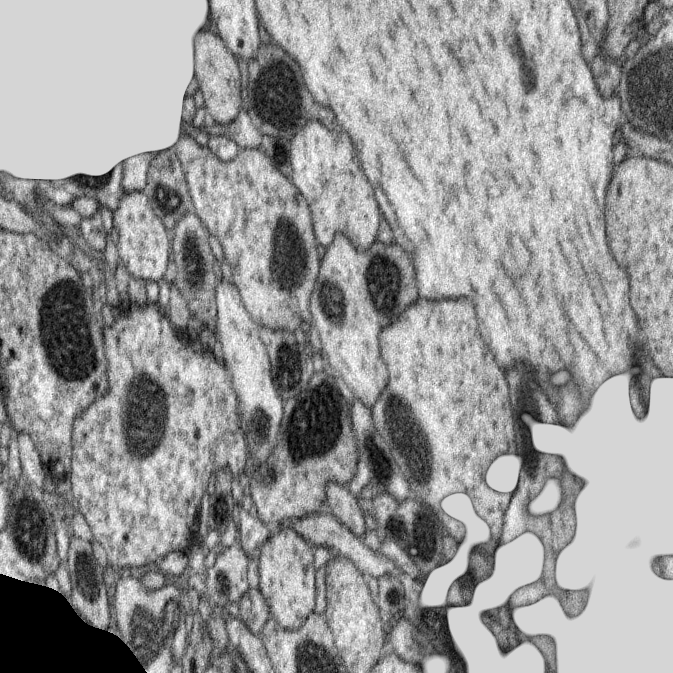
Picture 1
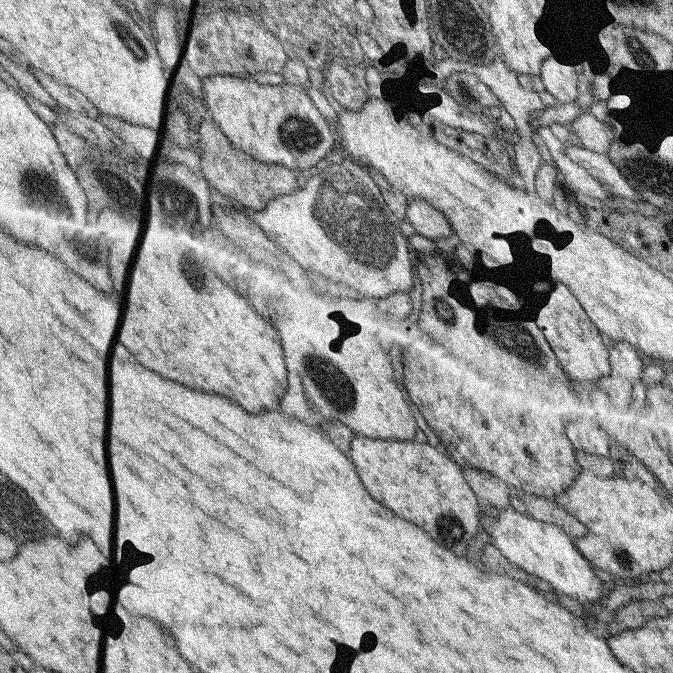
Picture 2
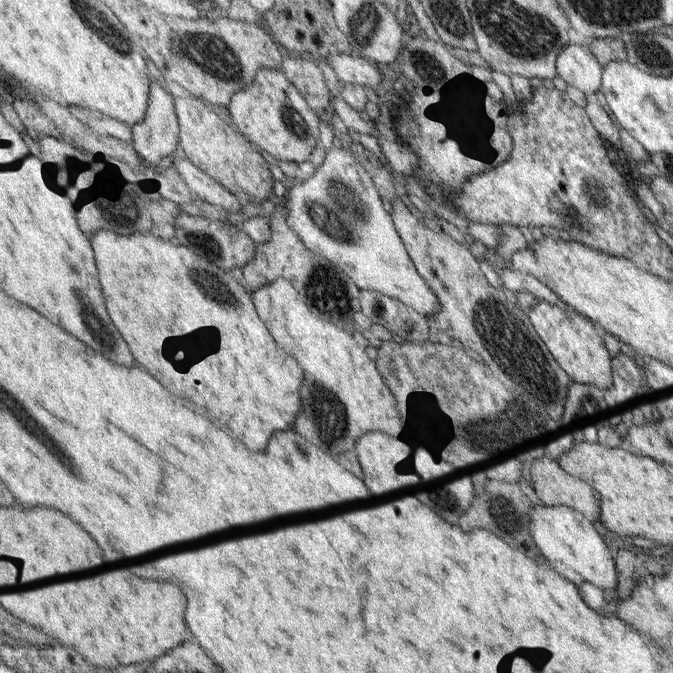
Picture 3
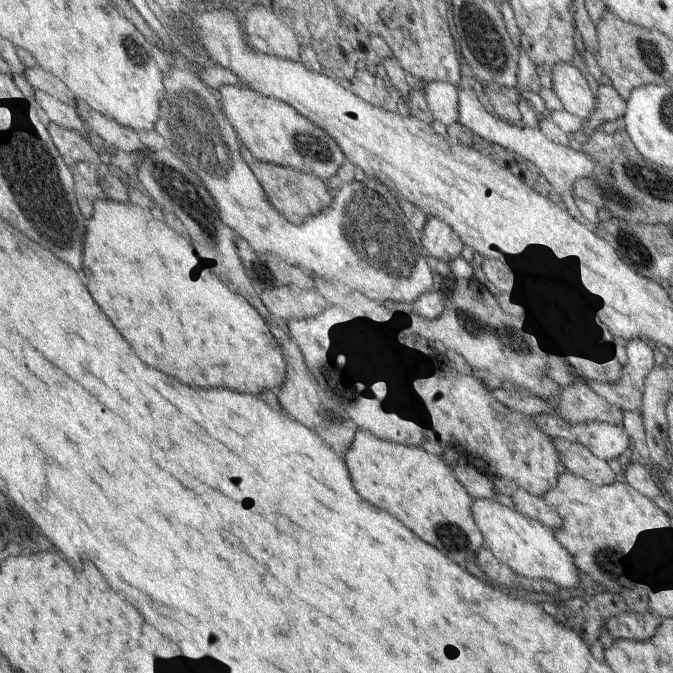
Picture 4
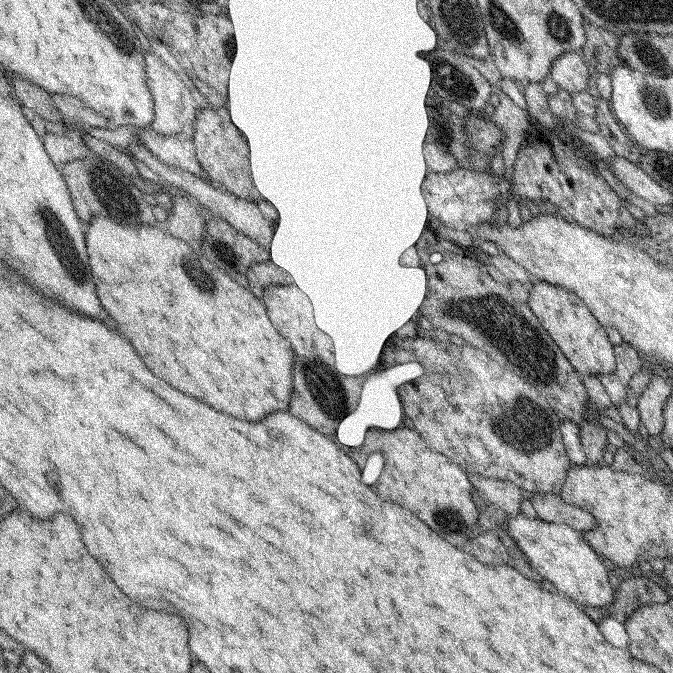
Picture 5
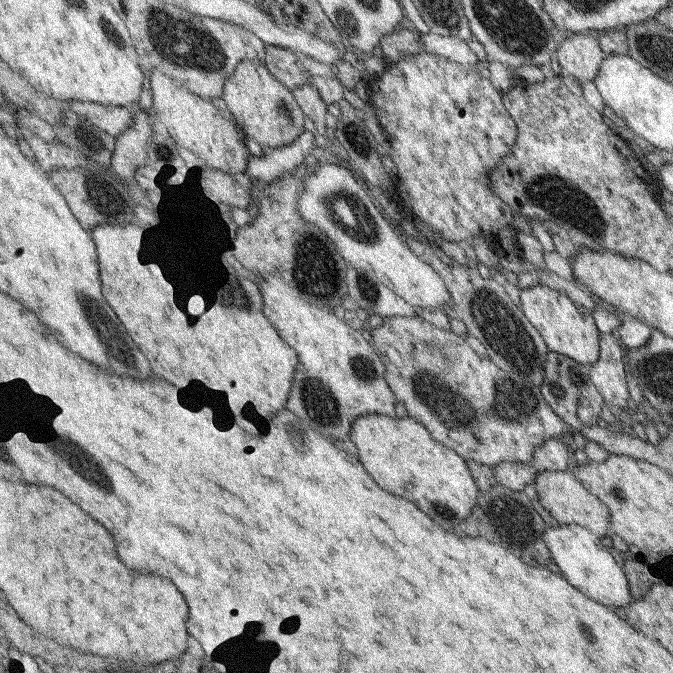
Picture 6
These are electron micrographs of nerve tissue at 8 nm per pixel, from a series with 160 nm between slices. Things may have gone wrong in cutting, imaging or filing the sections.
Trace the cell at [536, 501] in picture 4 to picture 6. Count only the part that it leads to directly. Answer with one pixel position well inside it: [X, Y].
[559, 493]

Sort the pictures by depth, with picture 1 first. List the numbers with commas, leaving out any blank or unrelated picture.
1, 6, 3, 5, 2, 4

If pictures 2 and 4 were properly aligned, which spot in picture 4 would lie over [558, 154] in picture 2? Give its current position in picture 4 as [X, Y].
[567, 156]

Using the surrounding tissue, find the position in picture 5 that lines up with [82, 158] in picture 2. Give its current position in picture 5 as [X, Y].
[75, 158]

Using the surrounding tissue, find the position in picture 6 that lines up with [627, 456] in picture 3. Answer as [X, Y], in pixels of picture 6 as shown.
[632, 473]

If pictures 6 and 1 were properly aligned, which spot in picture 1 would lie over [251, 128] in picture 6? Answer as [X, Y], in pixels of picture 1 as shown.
[302, 559]

